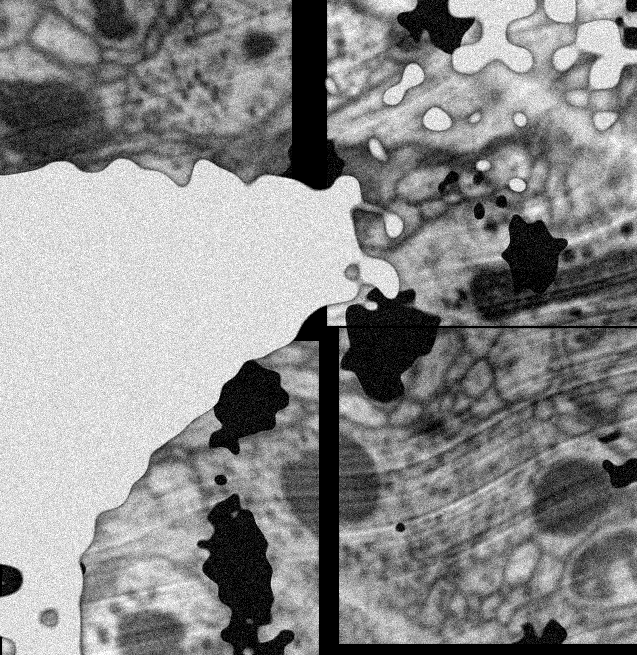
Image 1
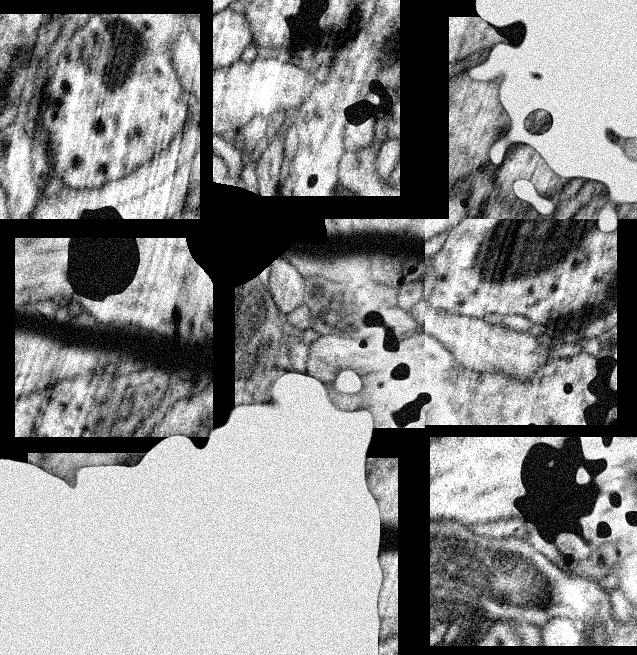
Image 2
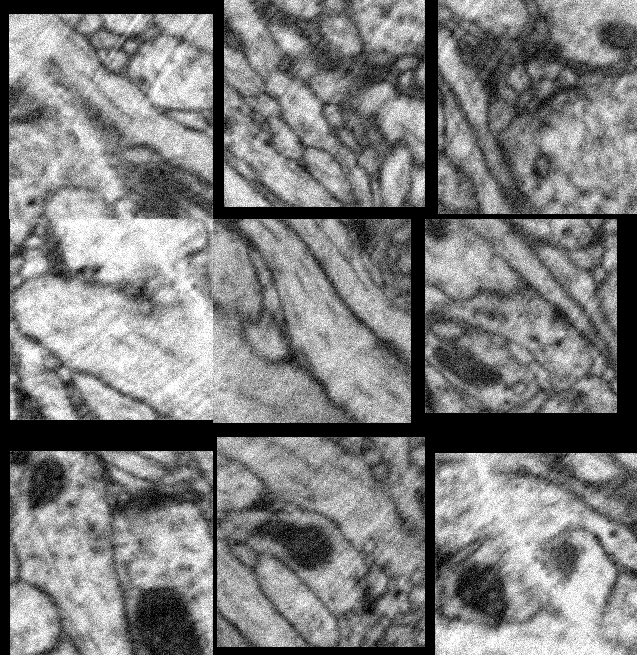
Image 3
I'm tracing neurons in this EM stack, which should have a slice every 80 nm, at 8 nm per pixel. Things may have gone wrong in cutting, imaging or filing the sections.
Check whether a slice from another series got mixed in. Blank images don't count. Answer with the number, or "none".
3

